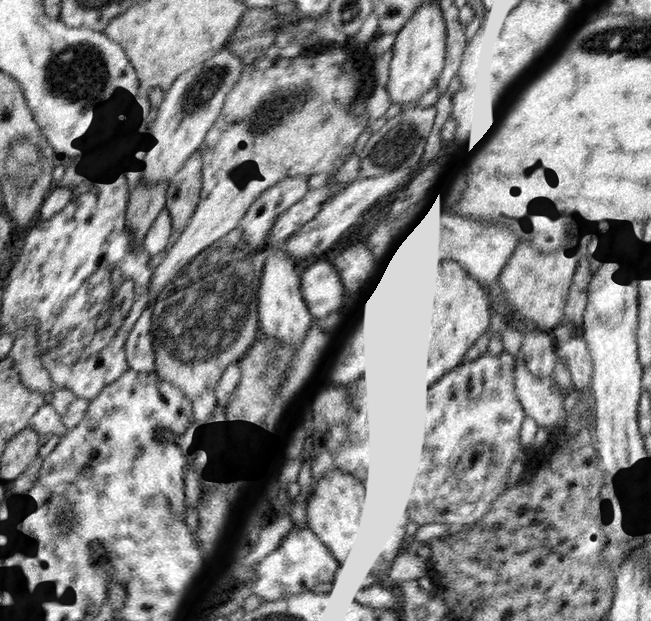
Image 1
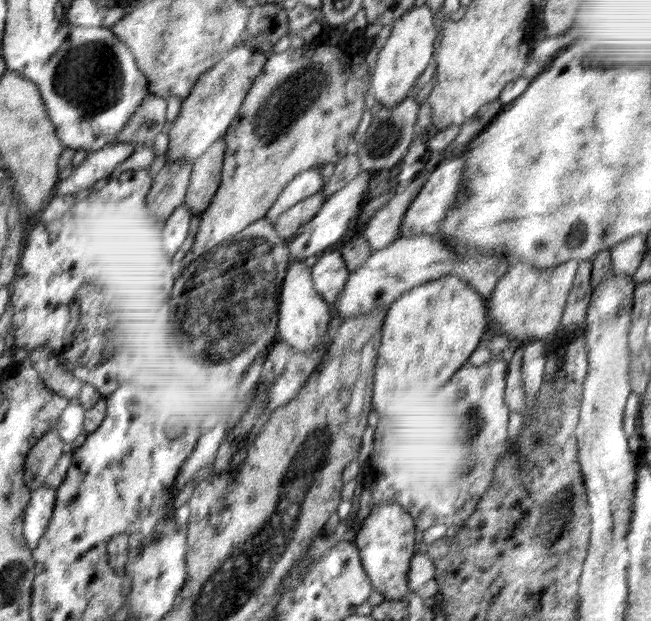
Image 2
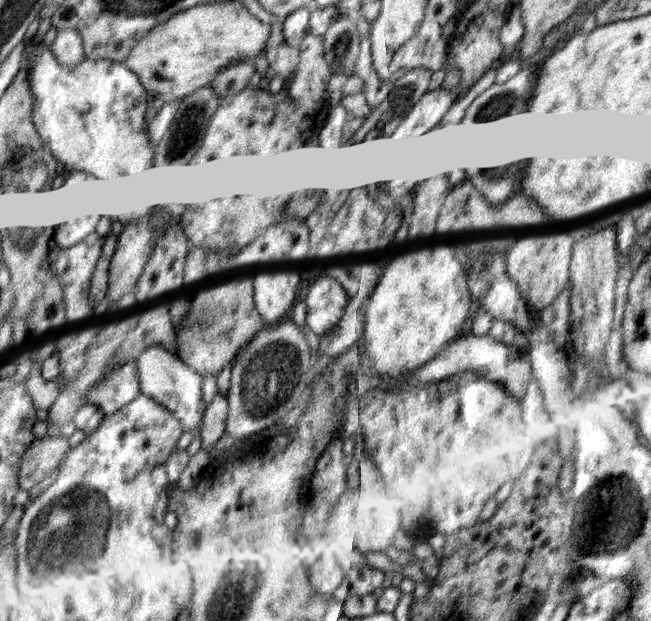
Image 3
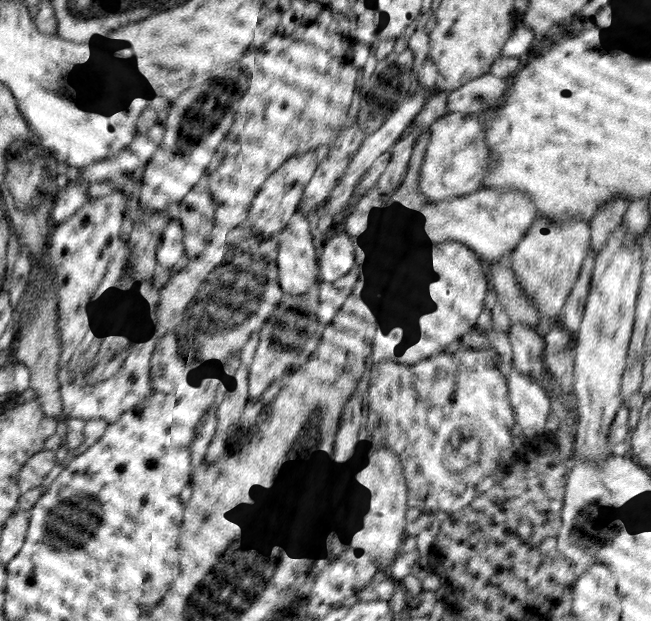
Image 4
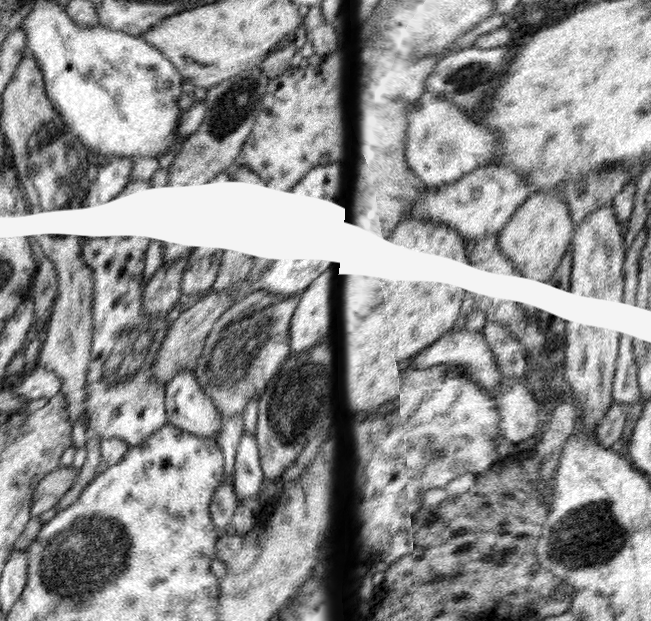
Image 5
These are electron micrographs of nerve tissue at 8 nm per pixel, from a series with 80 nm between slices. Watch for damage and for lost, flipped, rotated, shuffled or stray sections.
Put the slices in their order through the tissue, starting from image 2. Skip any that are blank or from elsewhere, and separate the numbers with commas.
2, 1, 4, 5, 3

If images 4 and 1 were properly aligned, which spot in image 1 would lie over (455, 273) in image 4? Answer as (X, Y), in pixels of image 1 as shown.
(454, 289)

